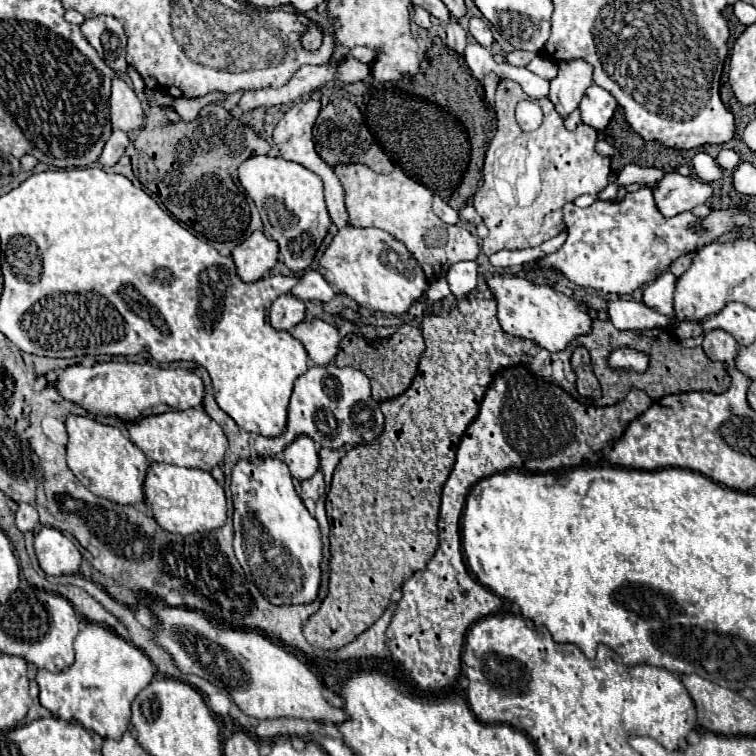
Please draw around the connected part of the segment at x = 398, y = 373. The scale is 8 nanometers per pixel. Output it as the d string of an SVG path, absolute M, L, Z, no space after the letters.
M401 324L391 336L375 338L375 340L371 340L369 336L361 334L361 332L349 332L343 336L343 340L339 344L335 364L353 366L353 368L365 372L367 378L371 380L373 398L377 402L381 402L381 400L399 396L401 392L405 392L409 388L409 384L417 372L417 362L419 362L419 356L423 350L425 350L425 344L423 344L421 330L417 330L409 324Z

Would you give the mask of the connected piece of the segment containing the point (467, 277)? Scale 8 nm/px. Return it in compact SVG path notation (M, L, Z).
M449 268L447 282L449 282L451 292L457 298L463 298L463 296L467 296L469 292L475 290L475 286L477 286L477 272L451 272L451 268Z

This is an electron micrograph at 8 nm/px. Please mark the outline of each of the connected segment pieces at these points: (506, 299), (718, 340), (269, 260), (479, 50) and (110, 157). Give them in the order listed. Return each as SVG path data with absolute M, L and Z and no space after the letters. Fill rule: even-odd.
M493 276L487 280L487 284L499 302L497 316L503 330L513 336L531 338L549 352L563 350L571 340L575 340L581 334L587 334L591 328L591 318L587 316L585 308L577 304L573 298L553 290L551 286L533 284L525 278L507 278L507 276Z
M709 330L703 338L703 350L711 360L733 362L737 356L737 342L725 330Z
M251 232L241 244L237 244L231 252L237 274L245 282L255 282L263 278L279 258L279 244L265 236L263 232Z
M475 40L467 42L465 62L477 80L483 80L483 76L489 72L497 72L497 74L501 72L501 66L497 62L493 62L491 52L487 48L479 46L479 42L475 42Z
M113 130L111 138L109 138L109 140L105 142L105 146L103 146L103 152L101 152L101 156L99 156L99 162L101 162L105 168L113 166L113 164L125 154L127 144L129 144L129 136L127 136L125 132L121 132L121 130Z

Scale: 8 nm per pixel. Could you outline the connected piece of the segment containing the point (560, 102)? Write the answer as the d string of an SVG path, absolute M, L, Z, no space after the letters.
M581 58L571 62L555 62L555 66L557 76L551 80L549 100L561 116L567 116L579 106L585 90L591 86L593 70L591 64L583 62Z

